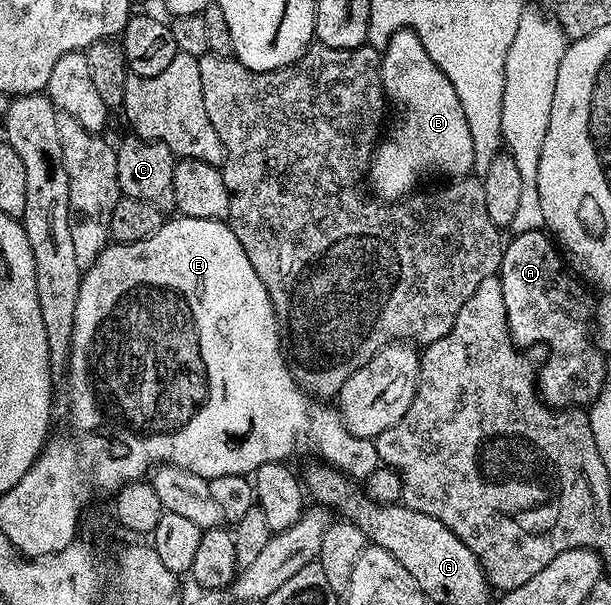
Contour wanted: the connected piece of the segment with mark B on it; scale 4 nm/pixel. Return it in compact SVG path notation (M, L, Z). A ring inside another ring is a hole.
M401 28L390 35L380 55L382 89L394 121L388 124L390 137L379 139L370 158L369 191L383 202L393 202L413 193L425 176L469 177L475 171L472 130L468 130L468 118L464 118L464 106L460 106L452 82L428 58L424 42L415 32Z

